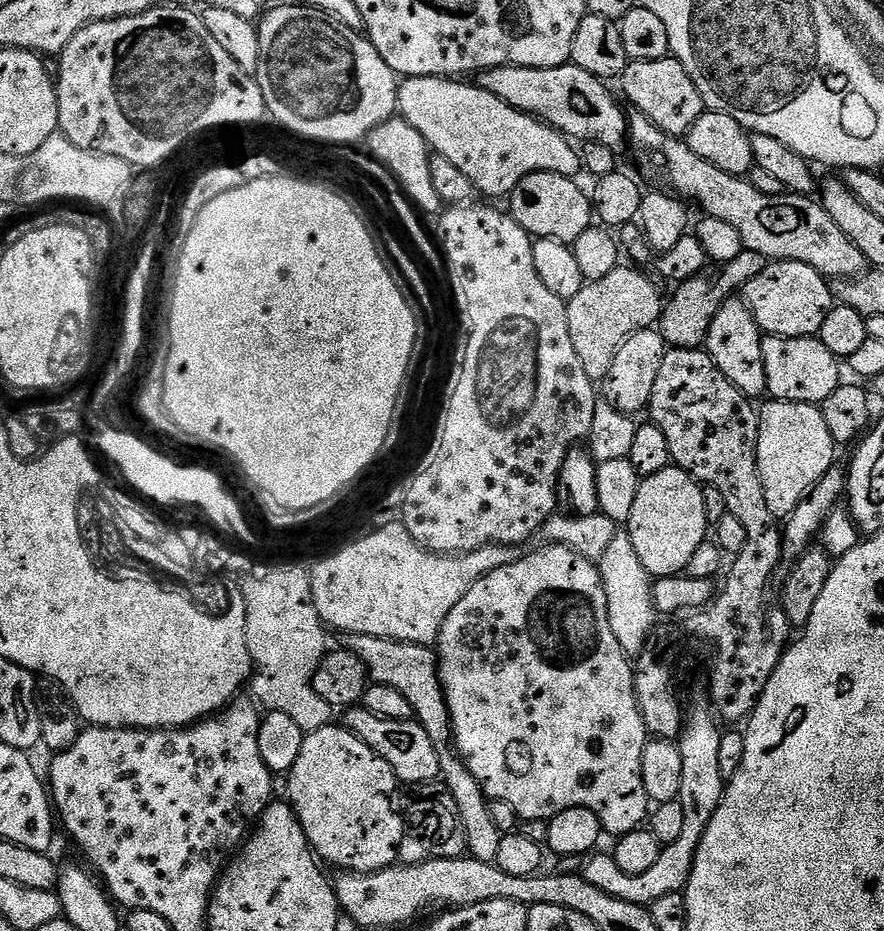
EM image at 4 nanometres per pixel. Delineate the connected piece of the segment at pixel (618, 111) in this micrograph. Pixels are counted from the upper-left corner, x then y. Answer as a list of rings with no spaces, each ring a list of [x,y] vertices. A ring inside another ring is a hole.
[[[569,62],[553,68],[523,68],[507,64],[479,73],[478,84],[494,94],[494,98],[502,98],[502,102],[518,111],[543,120],[573,141],[599,142],[601,146],[617,150],[629,143],[625,105],[616,101],[615,94],[608,89],[605,81],[594,74],[586,74],[586,70],[577,64]]]

